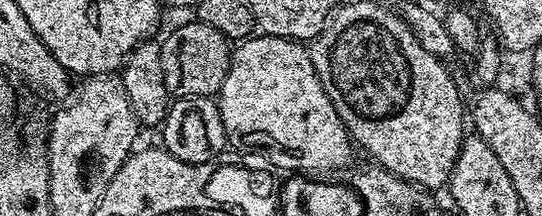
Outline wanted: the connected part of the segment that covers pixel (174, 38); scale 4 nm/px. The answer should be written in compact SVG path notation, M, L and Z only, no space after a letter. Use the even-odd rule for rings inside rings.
M189 19L180 25L160 46L162 75L166 75L166 87L173 98L210 97L215 98L232 66L233 46L222 31L206 27L206 23Z

